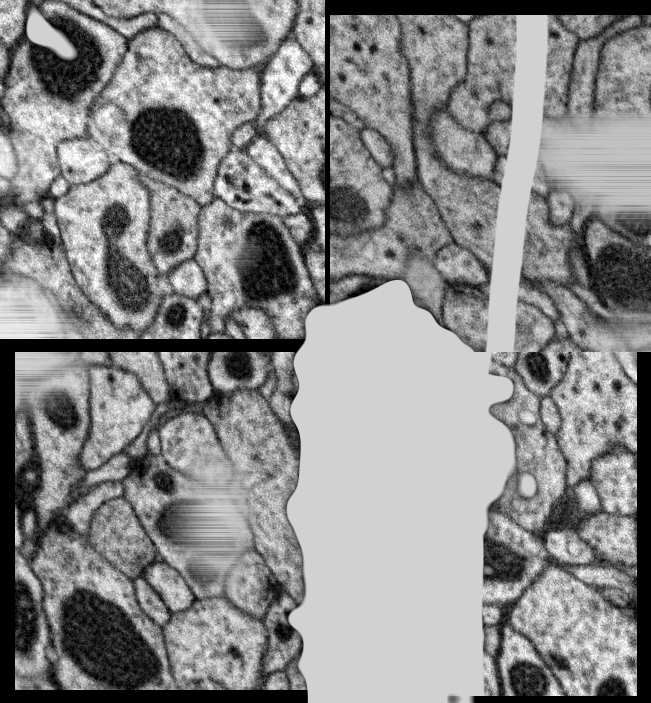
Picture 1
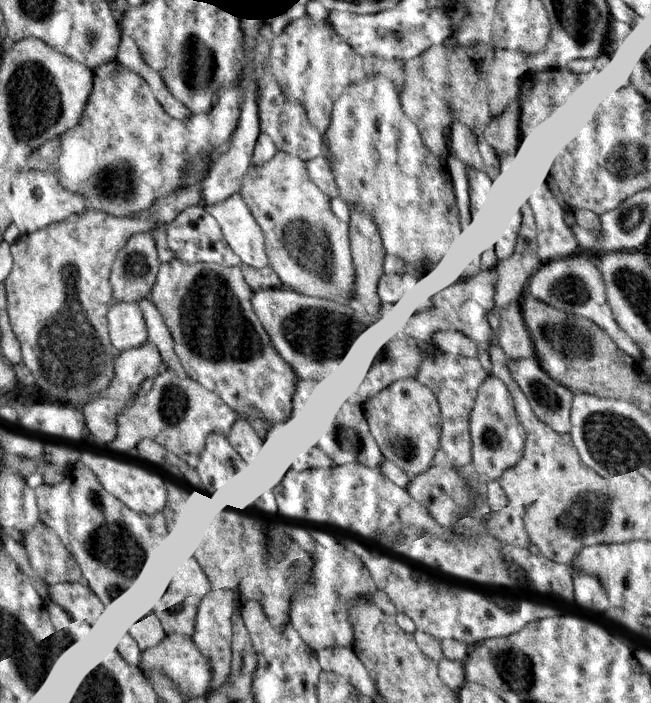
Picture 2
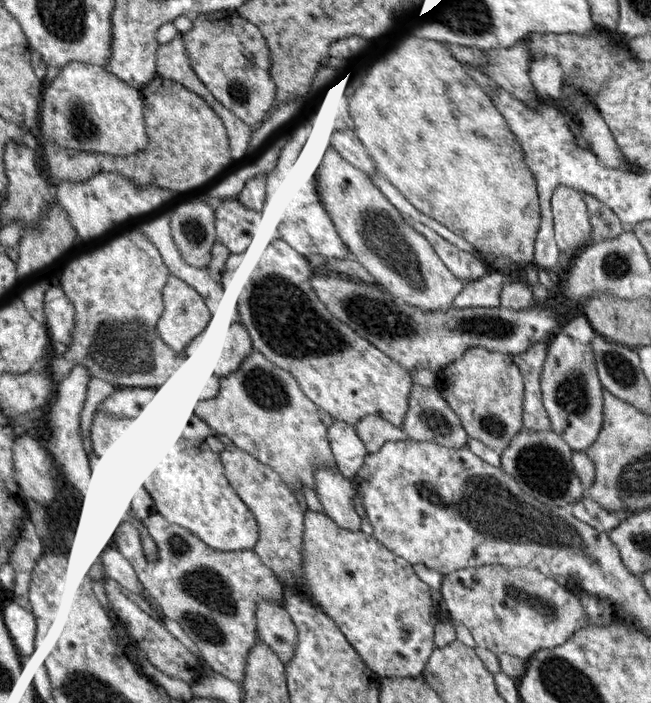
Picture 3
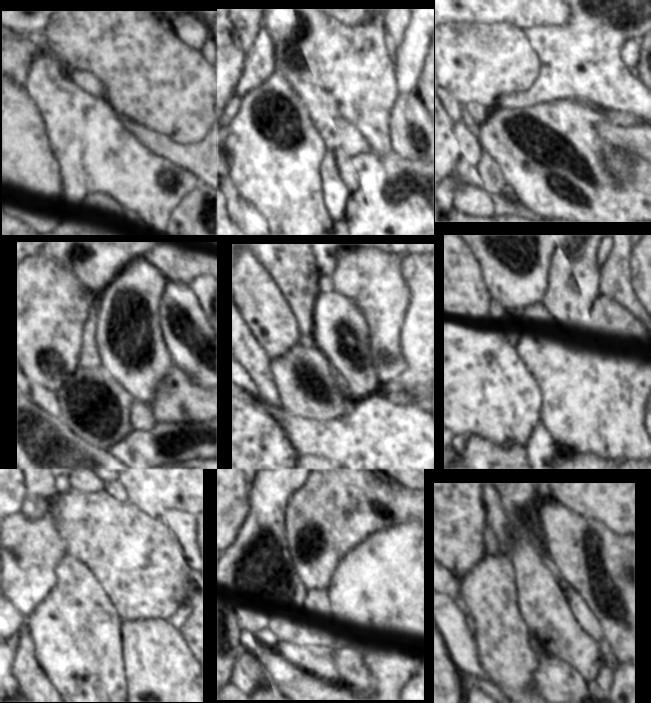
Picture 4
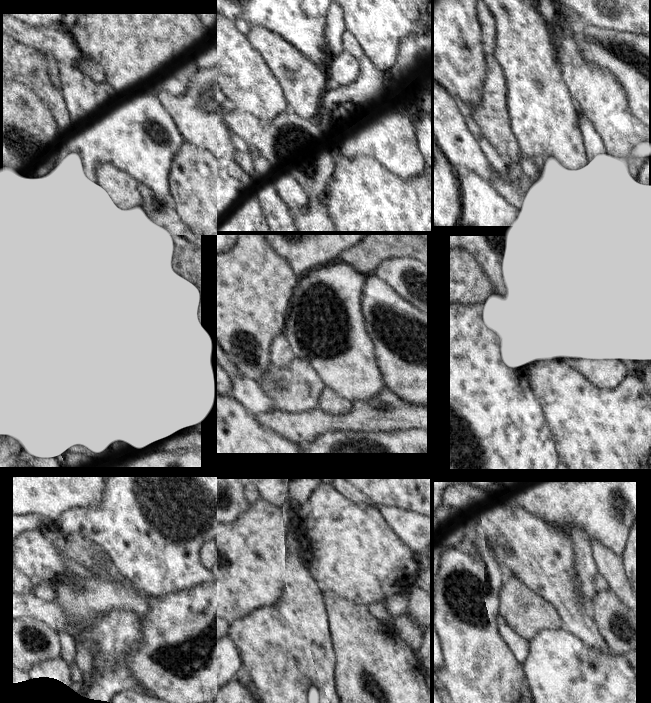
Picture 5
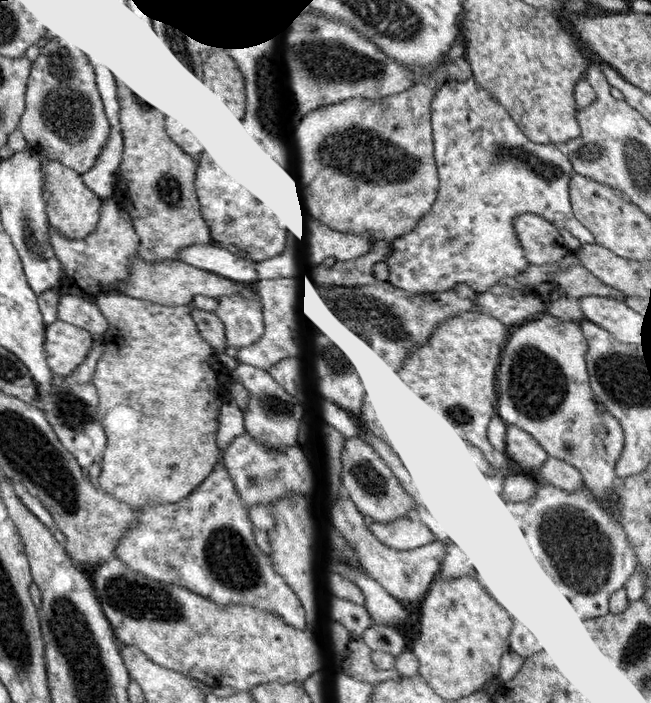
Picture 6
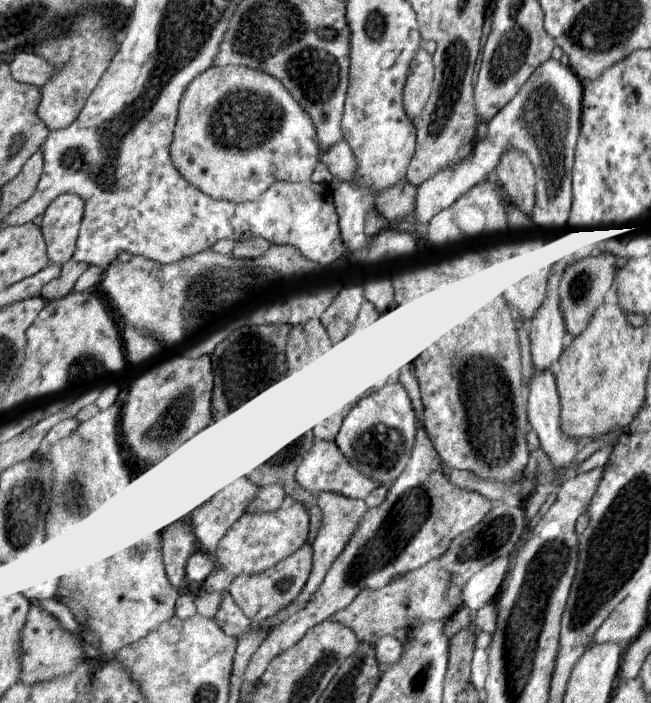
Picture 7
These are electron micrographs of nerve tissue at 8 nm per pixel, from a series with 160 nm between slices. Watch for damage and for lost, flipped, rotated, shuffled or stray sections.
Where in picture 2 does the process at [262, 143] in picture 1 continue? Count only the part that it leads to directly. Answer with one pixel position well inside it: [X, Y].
[240, 231]

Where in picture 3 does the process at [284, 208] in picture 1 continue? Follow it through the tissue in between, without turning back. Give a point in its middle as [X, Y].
[236, 226]

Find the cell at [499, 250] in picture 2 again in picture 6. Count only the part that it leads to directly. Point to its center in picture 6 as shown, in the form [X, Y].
[540, 240]

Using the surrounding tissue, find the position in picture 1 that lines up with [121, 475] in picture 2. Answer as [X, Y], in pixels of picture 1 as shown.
[185, 461]

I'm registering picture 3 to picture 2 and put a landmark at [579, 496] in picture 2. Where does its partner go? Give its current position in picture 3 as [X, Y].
[633, 469]

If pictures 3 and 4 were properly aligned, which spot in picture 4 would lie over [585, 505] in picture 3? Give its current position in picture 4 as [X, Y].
[137, 445]

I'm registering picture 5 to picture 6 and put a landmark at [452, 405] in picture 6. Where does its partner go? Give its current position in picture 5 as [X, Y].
[248, 338]

